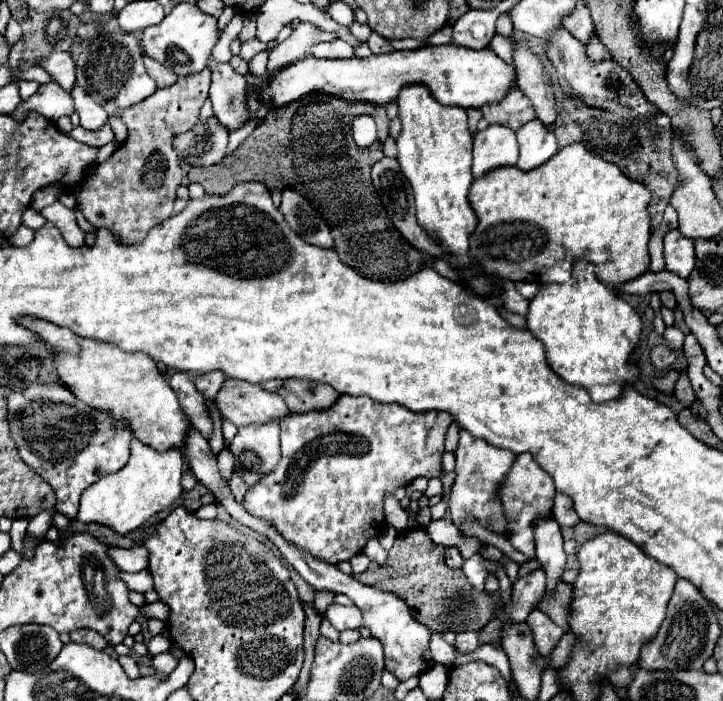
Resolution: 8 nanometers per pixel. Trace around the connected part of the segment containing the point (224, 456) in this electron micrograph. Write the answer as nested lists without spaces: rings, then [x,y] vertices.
[[[225,447],[219,455],[217,455],[217,463],[219,463],[219,473],[225,481],[231,479],[231,473],[233,473],[233,455],[231,451]]]

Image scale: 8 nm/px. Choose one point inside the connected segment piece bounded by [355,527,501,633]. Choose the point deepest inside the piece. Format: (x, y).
(438, 597)

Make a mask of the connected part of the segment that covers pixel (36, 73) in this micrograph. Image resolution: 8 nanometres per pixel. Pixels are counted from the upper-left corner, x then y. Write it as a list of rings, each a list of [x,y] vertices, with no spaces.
[[[27,69],[24,71],[20,71],[19,77],[21,80],[33,80],[37,81],[37,83],[49,83],[49,73],[47,71],[43,71],[43,69]]]

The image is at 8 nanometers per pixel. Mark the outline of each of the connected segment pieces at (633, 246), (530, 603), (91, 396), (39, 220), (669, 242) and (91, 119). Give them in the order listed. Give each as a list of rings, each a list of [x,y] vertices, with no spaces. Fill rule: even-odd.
[[[571,143],[563,149],[559,149],[559,153],[555,153],[555,157],[551,157],[549,161],[545,161],[543,165],[539,165],[531,171],[521,171],[521,169],[511,165],[511,167],[491,169],[483,177],[473,179],[473,185],[469,189],[469,203],[471,203],[471,207],[477,215],[477,227],[469,237],[469,257],[475,259],[475,263],[491,275],[499,275],[499,277],[505,277],[505,279],[511,279],[511,281],[531,281],[531,283],[537,283],[537,285],[569,281],[571,279],[571,261],[581,259],[581,261],[587,261],[587,263],[595,265],[595,273],[597,273],[597,277],[603,285],[617,287],[621,283],[627,283],[627,281],[639,277],[641,273],[645,273],[649,269],[649,251],[647,251],[647,241],[649,241],[647,205],[649,205],[649,201],[651,201],[651,193],[647,191],[647,187],[643,187],[641,183],[631,181],[629,177],[625,177],[615,163],[607,163],[603,157],[593,155],[581,143]]]
[[[535,569],[523,579],[517,579],[513,585],[513,601],[505,607],[505,617],[511,621],[525,621],[529,611],[543,599],[545,593],[545,573],[543,569]]]
[[[23,319],[21,325],[35,331],[43,341],[47,341],[51,353],[55,355],[53,363],[59,377],[71,389],[75,397],[93,409],[109,411],[113,419],[129,421],[129,427],[137,439],[151,445],[157,451],[181,449],[183,435],[191,423],[189,417],[179,409],[175,391],[167,385],[159,373],[155,361],[143,353],[127,353],[119,347],[99,341],[85,339],[75,335],[67,327],[57,327],[43,319]]]
[[[27,207],[27,209],[23,211],[23,225],[25,225],[25,227],[29,227],[29,229],[35,229],[35,231],[37,231],[37,229],[44,224],[45,219],[43,219],[37,211],[33,211],[31,207]]]
[[[671,229],[663,237],[665,243],[665,269],[687,279],[695,267],[693,241],[683,237],[677,229]]]
[[[73,87],[73,99],[75,99],[75,109],[81,119],[81,127],[89,131],[97,131],[107,123],[107,113],[103,107],[99,107],[81,87]]]

